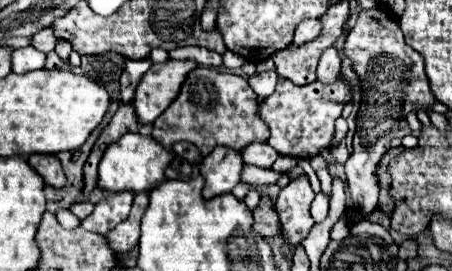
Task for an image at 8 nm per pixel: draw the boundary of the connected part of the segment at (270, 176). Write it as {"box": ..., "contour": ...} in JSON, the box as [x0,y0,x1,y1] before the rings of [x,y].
{"box":[242,166,280,186],"contour":[[[246,166],[242,182],[250,182],[252,186],[274,184],[278,180],[278,176],[280,176],[280,172],[274,172],[274,170],[264,170],[264,168],[258,168],[258,166]]]}

